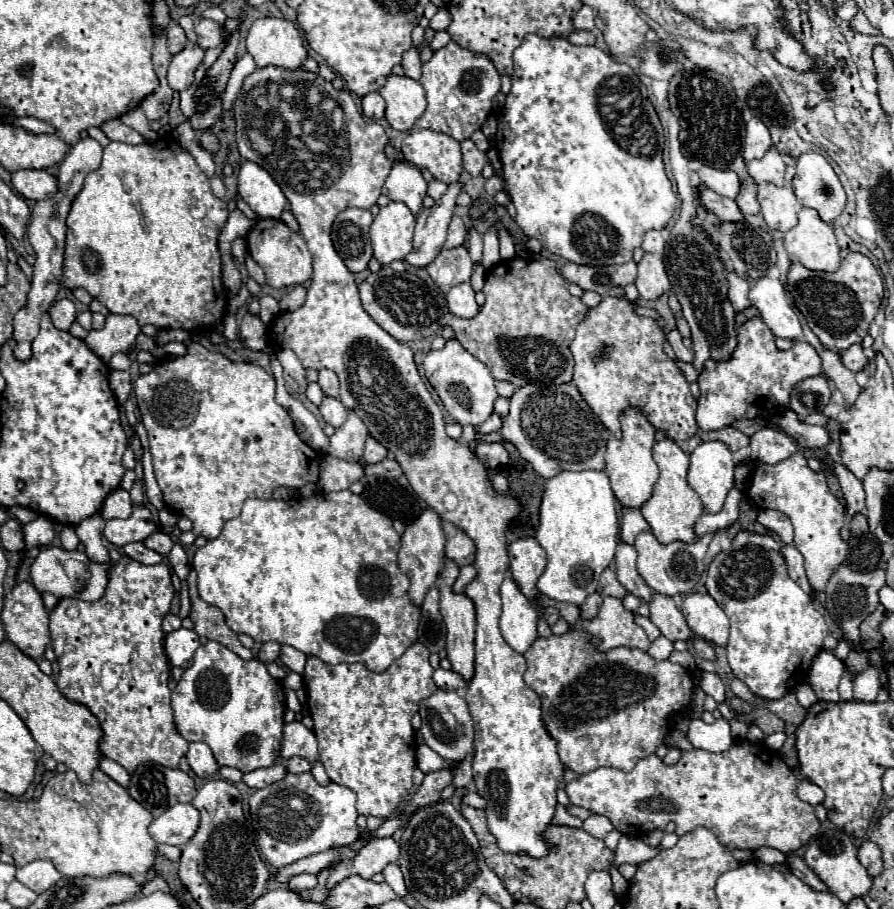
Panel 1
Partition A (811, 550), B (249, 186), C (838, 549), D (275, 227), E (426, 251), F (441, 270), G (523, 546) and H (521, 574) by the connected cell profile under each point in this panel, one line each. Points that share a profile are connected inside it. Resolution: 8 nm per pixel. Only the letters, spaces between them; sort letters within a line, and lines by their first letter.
A C
B
D
E
F
G H

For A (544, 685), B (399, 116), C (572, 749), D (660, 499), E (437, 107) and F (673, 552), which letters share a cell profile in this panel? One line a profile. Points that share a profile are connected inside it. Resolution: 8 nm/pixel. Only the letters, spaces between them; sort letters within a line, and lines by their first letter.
A C
B
D
E
F

